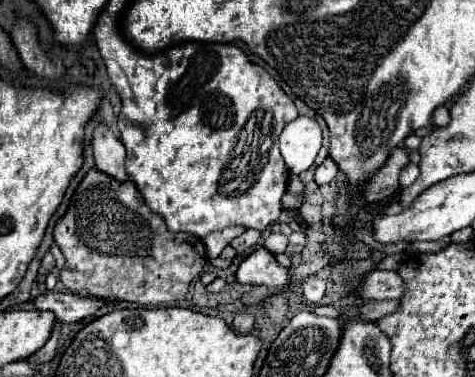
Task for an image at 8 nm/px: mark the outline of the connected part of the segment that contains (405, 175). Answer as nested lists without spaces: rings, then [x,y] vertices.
[[[407,163],[407,167],[403,167],[403,171],[401,171],[401,177],[399,177],[399,183],[401,183],[401,187],[407,187],[407,185],[411,185],[411,183],[417,179],[417,175],[419,175],[419,167],[417,167],[415,163]]]

